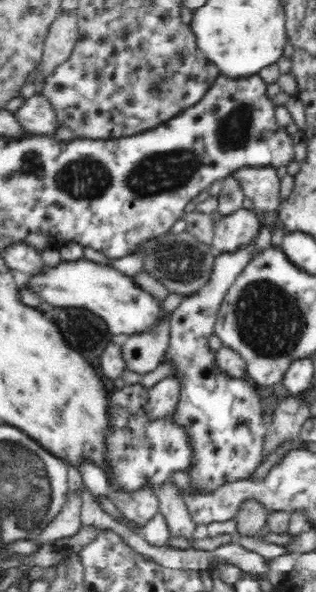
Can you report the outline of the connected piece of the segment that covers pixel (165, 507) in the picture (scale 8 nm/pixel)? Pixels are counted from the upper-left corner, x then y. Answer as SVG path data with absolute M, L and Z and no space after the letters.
M170 482L159 485L160 490L157 492L159 499L158 514L164 516L168 534L170 537L190 536L197 527L190 519L188 510L184 508L184 502L176 496L176 486Z

